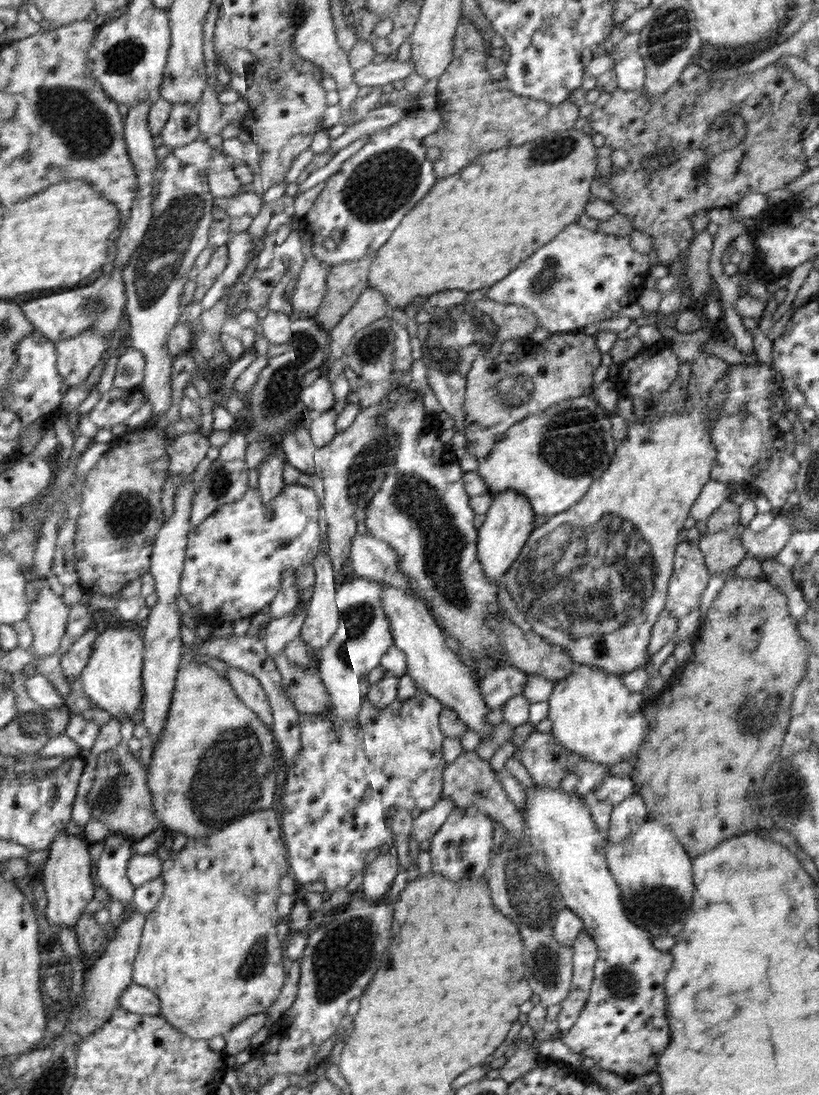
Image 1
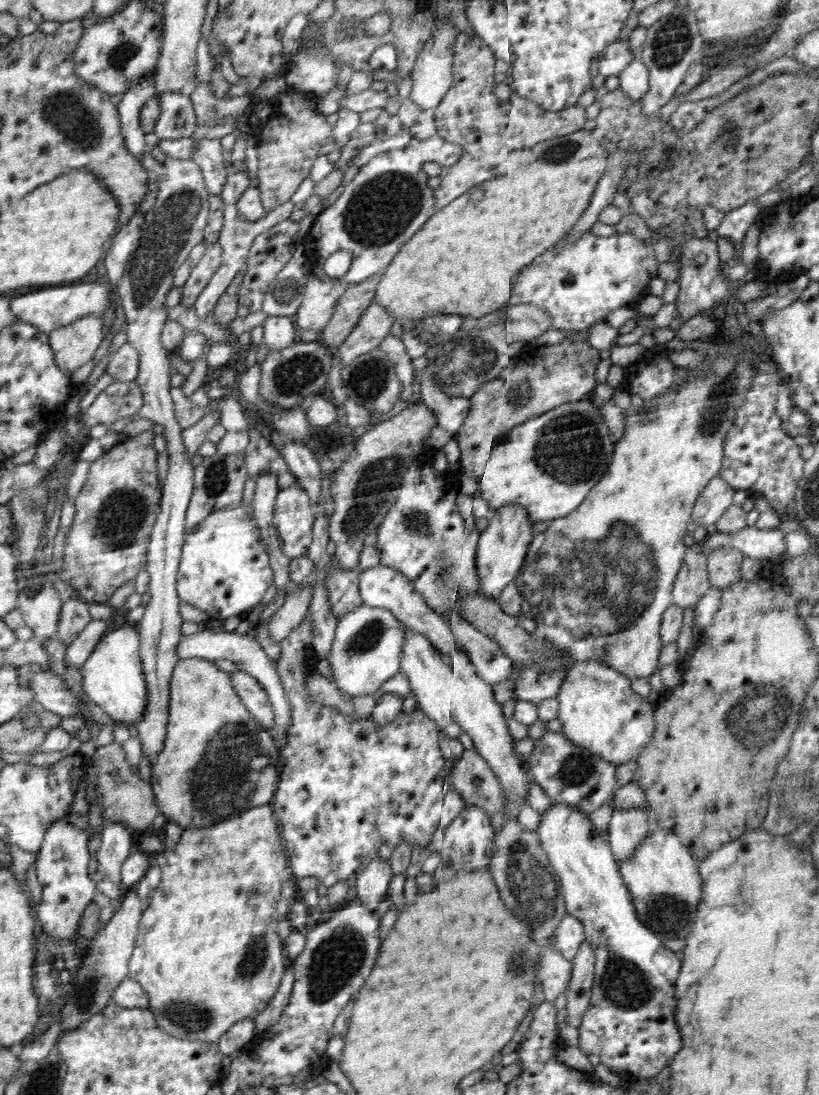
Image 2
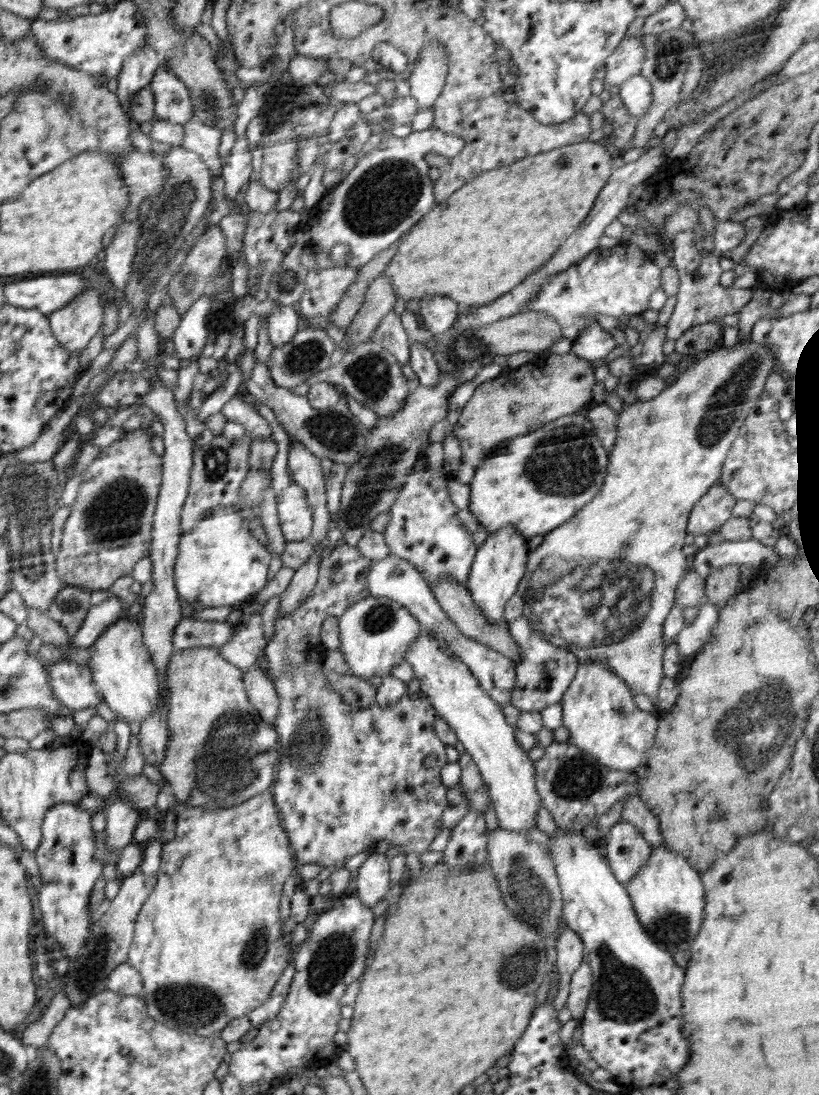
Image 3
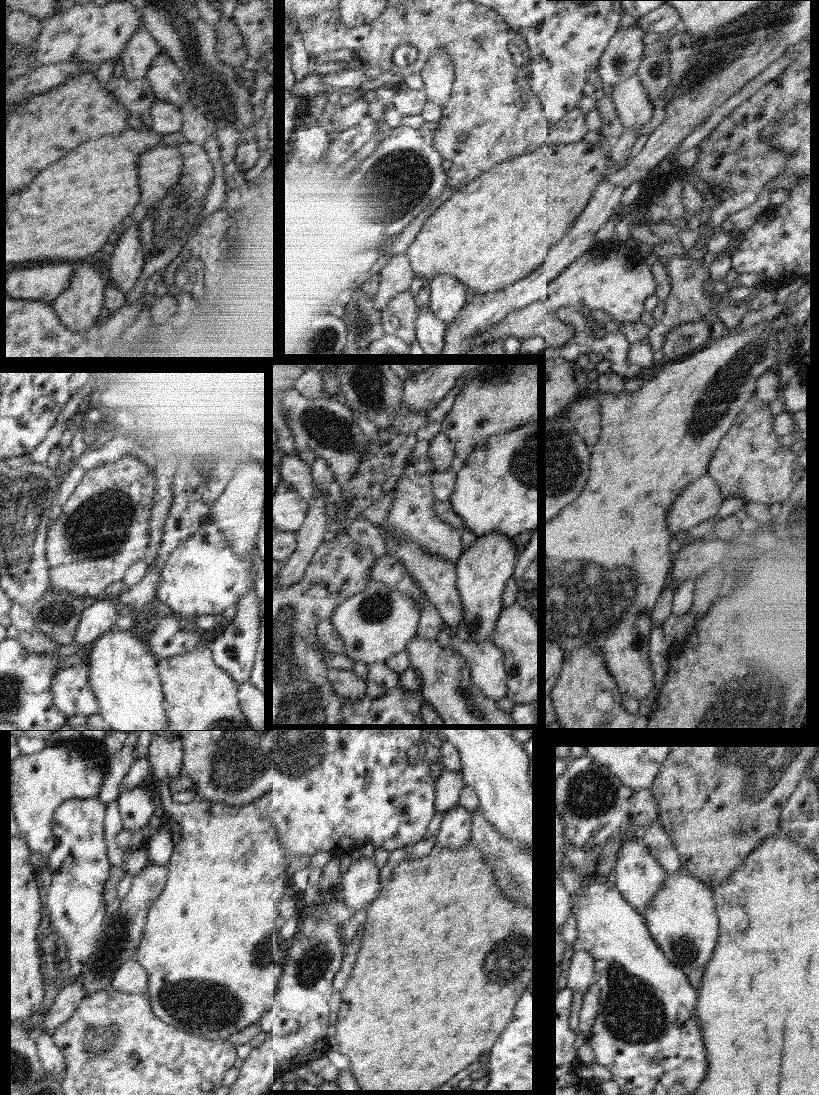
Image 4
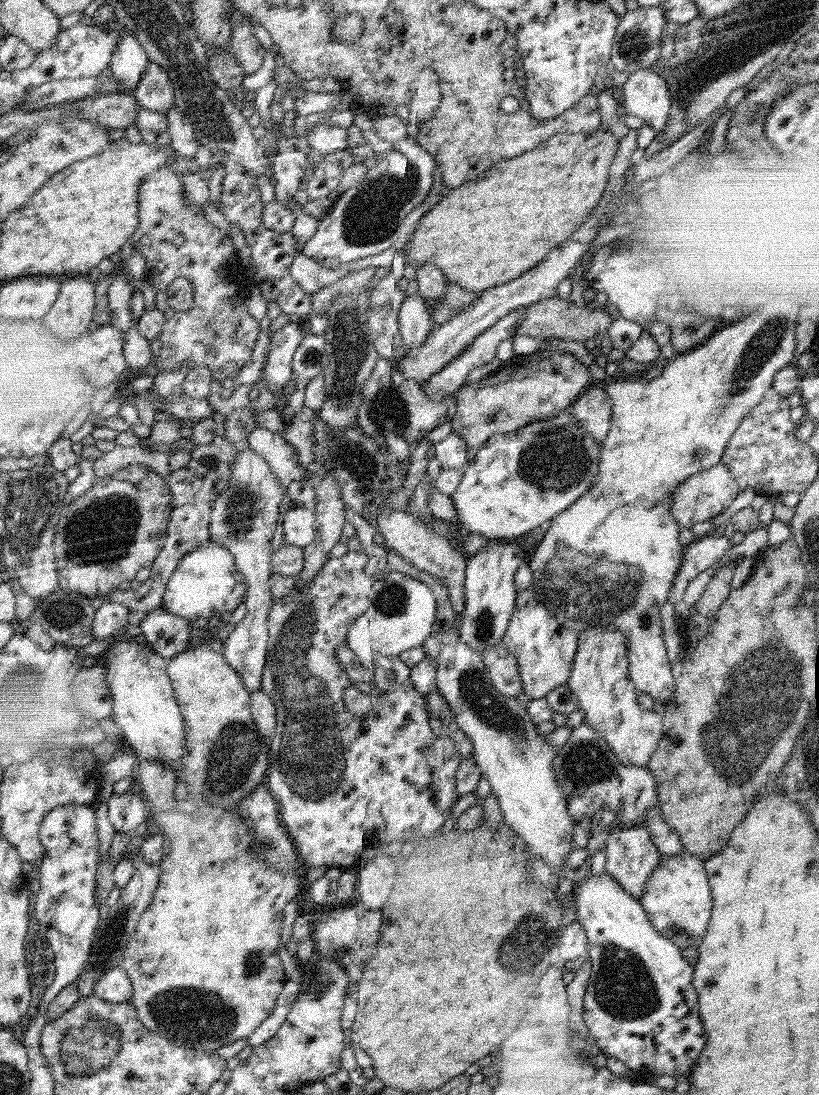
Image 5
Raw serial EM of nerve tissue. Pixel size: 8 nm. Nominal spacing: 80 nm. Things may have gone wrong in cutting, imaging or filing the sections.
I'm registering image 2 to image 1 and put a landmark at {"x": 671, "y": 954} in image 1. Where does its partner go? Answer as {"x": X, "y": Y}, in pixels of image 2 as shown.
{"x": 675, "y": 957}

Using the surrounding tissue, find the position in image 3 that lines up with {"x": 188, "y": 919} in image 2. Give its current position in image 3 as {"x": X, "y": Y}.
{"x": 189, "y": 908}

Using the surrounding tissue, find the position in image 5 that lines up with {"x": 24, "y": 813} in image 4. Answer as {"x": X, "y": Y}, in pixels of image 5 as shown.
{"x": 13, "y": 823}

